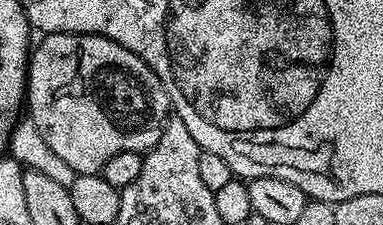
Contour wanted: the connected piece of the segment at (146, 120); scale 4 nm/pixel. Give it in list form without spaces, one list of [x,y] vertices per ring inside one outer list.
[[[53,32],[42,39],[29,56],[25,112],[46,145],[80,176],[102,173],[105,164],[123,151],[150,152],[161,138],[171,108],[171,99],[153,69],[137,54],[101,34]]]

